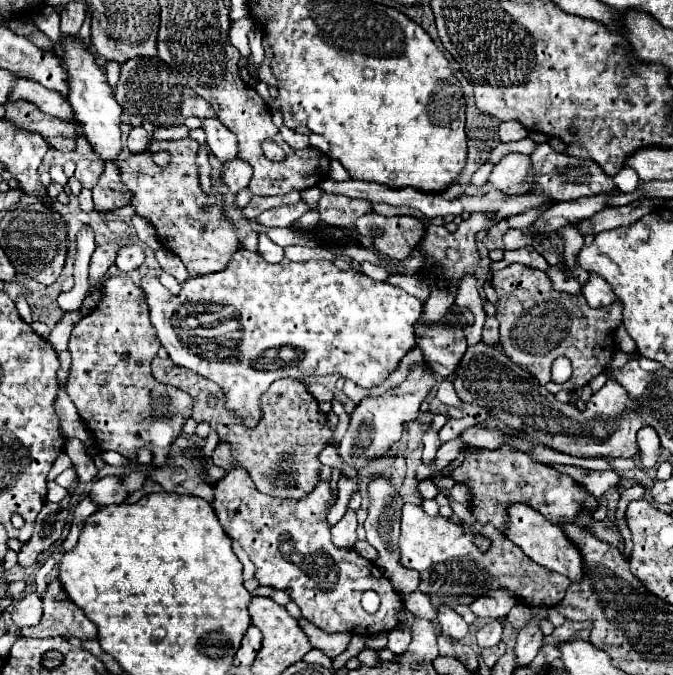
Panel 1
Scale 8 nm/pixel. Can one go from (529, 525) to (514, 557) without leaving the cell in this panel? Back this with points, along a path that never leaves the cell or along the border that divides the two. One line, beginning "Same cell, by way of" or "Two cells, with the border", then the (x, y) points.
Two cells, with the border (506, 534), (517, 547), (523, 550), (523, 553), (531, 561), (568, 577), (572, 582)

